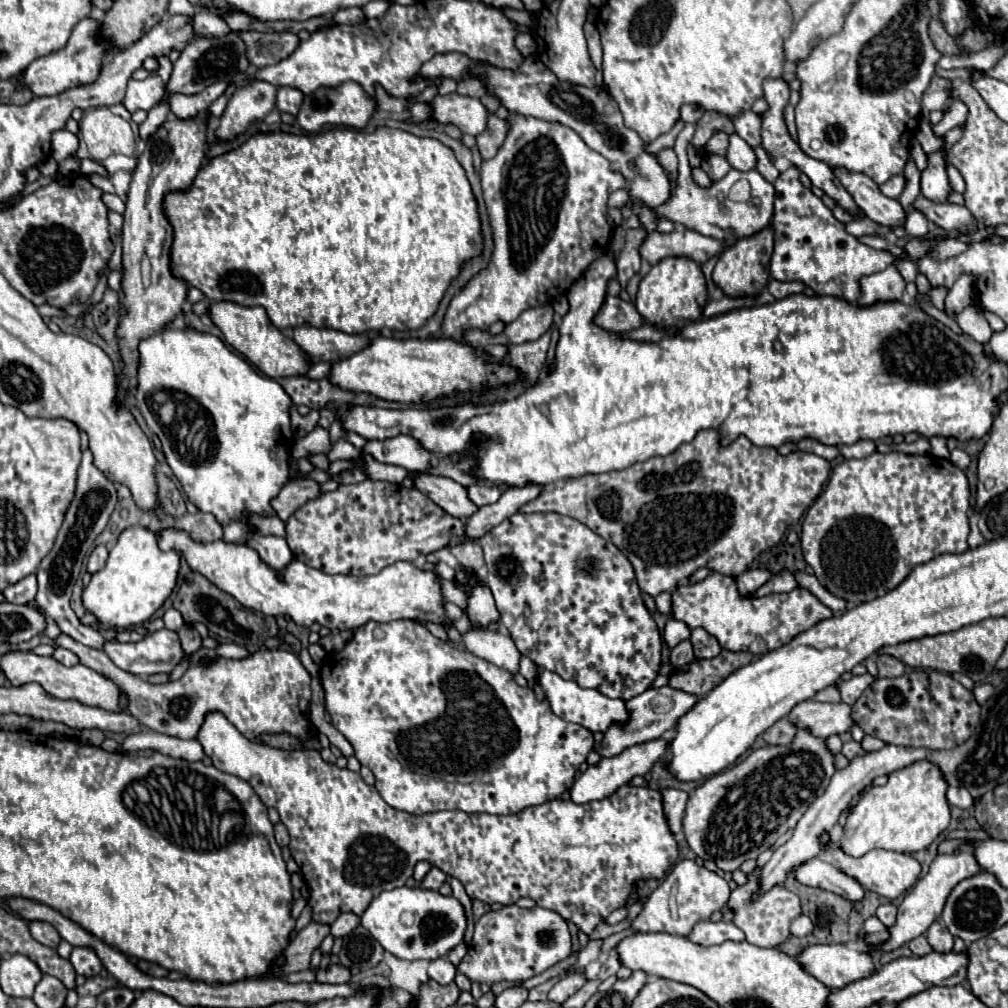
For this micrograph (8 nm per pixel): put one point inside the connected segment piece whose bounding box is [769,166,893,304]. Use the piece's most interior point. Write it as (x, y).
(811, 246)

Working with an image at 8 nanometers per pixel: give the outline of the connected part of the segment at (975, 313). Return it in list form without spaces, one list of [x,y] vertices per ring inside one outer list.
[[[977,306],[965,308],[961,314],[957,314],[955,320],[957,320],[957,324],[961,326],[961,330],[963,330],[965,334],[969,334],[973,340],[977,340],[977,342],[981,342],[981,344],[987,344],[987,342],[989,342],[993,330],[991,330],[991,326],[987,324],[983,312],[981,312]]]

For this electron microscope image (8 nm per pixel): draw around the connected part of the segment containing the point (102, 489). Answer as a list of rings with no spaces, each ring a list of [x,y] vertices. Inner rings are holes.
[[[89,450],[83,452],[83,462],[79,466],[79,474],[77,474],[77,490],[75,490],[75,498],[71,502],[71,506],[65,512],[65,520],[63,526],[57,534],[55,546],[51,548],[51,552],[41,560],[39,568],[37,568],[37,580],[39,580],[39,592],[35,596],[39,608],[43,612],[47,612],[47,616],[51,616],[59,628],[71,636],[73,640],[101,650],[105,644],[105,638],[99,630],[91,628],[91,626],[83,626],[79,624],[79,618],[75,616],[75,612],[69,608],[69,598],[71,598],[71,588],[73,582],[77,578],[77,574],[81,572],[81,564],[85,558],[85,552],[93,546],[95,538],[105,530],[113,510],[117,504],[117,490],[113,486],[113,482],[109,482],[105,478],[103,472],[99,472],[93,464],[93,456]]]

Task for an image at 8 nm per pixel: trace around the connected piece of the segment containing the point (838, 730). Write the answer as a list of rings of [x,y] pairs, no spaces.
[[[805,700],[793,708],[789,718],[795,722],[797,728],[807,728],[821,738],[851,732],[851,728],[857,724],[853,720],[851,706],[845,702],[827,704],[817,700]]]

